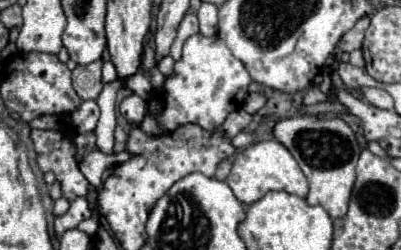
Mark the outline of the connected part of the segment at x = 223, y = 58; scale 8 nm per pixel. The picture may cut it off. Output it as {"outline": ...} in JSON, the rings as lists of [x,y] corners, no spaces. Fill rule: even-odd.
{"outline":[[[218,24],[214,36],[194,34],[184,42],[182,58],[174,66],[174,76],[166,80],[164,86],[164,110],[160,114],[160,122],[166,130],[176,130],[178,126],[196,124],[204,130],[218,130],[226,116],[246,102],[248,86],[252,82],[250,74],[246,72],[241,60],[236,60],[228,46],[218,44]],[[204,40],[206,46],[204,46]]]}

